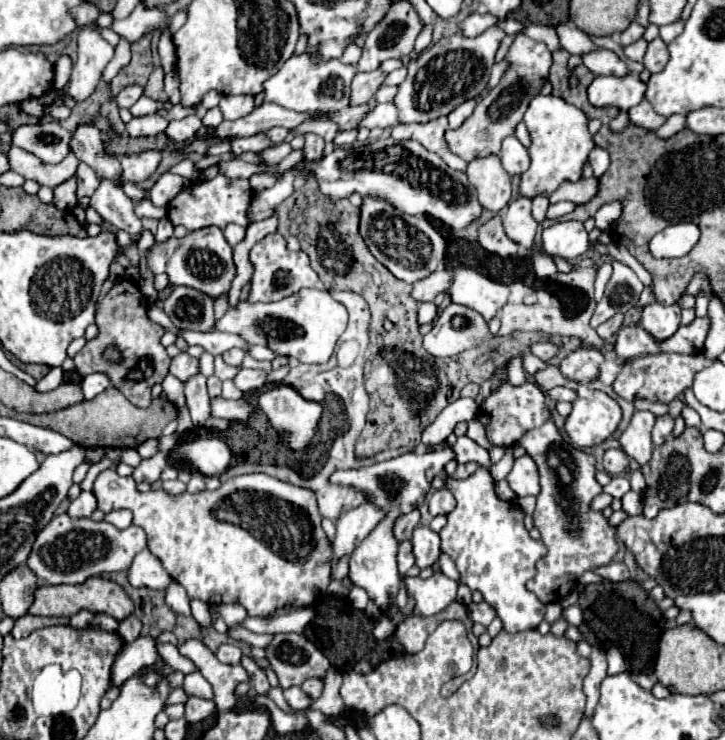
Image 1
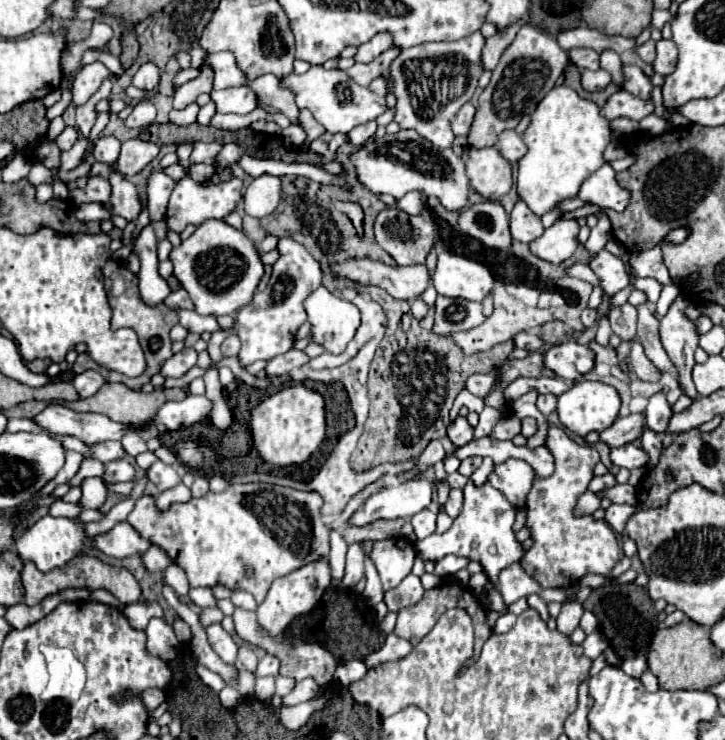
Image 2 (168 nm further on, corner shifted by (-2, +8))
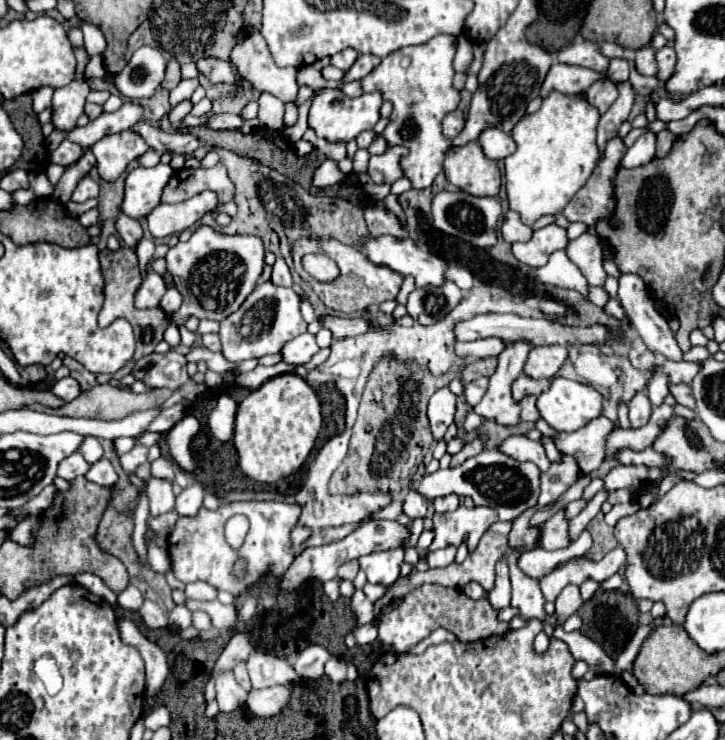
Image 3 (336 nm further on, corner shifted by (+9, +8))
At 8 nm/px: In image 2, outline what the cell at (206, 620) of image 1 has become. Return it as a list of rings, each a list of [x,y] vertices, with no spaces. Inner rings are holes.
[[[211,624],[207,626],[207,638],[209,638],[209,644],[211,648],[229,664],[235,662],[235,656],[237,656],[237,644],[235,644],[235,638],[229,636],[221,624]]]

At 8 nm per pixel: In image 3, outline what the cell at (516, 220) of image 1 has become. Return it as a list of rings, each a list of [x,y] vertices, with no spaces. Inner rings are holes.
[[[510,210],[502,222],[502,236],[506,242],[528,242],[532,238],[532,228],[522,224],[520,214]]]

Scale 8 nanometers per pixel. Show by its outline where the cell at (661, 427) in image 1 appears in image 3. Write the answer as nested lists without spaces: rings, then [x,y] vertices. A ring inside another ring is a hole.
[[[638,392],[630,402],[628,402],[628,418],[632,428],[640,428],[648,422],[652,412],[652,404],[644,392]]]

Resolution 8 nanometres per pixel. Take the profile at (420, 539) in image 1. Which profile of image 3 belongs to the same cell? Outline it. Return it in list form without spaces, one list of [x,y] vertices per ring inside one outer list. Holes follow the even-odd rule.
[[[410,488],[408,496],[406,496],[406,500],[404,500],[404,512],[406,512],[412,520],[416,520],[416,518],[424,518],[426,510],[428,510],[428,498],[420,496],[420,492],[416,492],[414,488]]]

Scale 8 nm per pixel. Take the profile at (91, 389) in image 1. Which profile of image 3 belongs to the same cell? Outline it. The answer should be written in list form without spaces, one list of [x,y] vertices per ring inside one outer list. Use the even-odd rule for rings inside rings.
[[[62,378],[62,380],[58,380],[54,386],[52,386],[52,392],[54,392],[54,396],[58,396],[58,398],[62,398],[64,402],[72,402],[78,394],[80,394],[80,386],[78,386],[78,382],[74,380],[74,378]]]

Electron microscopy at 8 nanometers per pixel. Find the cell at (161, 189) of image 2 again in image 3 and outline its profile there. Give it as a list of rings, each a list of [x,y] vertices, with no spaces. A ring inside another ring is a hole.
[[[158,164],[154,168],[138,166],[126,176],[124,200],[120,204],[120,212],[130,218],[148,216],[158,204],[164,186],[172,176],[172,168],[168,164]]]

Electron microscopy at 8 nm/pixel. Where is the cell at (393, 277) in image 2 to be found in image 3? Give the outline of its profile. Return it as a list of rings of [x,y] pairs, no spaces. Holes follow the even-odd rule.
[[[304,238],[304,240],[296,240],[294,248],[292,248],[292,258],[294,258],[294,268],[296,272],[300,274],[300,278],[304,282],[310,284],[310,288],[314,290],[314,294],[332,310],[336,312],[342,312],[342,314],[354,314],[354,312],[362,312],[364,308],[368,308],[370,304],[380,304],[380,302],[386,302],[386,300],[394,300],[400,286],[402,286],[402,276],[392,272],[390,268],[384,268],[384,266],[374,266],[366,260],[366,256],[354,248],[354,246],[346,246],[346,244],[340,244],[338,240],[332,240],[332,238]],[[310,252],[318,252],[318,254],[324,254],[328,258],[332,258],[338,268],[340,268],[340,278],[334,280],[332,284],[324,284],[324,282],[316,282],[304,268],[302,268],[302,256],[304,254],[310,254]]]

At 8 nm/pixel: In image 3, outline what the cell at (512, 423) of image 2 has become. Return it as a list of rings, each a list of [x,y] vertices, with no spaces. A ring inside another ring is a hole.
[[[476,438],[476,440],[472,440],[470,444],[466,444],[456,456],[452,456],[450,466],[460,466],[464,460],[468,460],[468,458],[476,456],[478,452],[482,452],[482,444],[484,444],[484,438]]]

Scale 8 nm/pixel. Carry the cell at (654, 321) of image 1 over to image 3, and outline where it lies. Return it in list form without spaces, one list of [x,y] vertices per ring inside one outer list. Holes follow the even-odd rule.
[[[676,384],[676,386],[672,386],[672,396],[676,398],[678,404],[682,404],[682,406],[686,406],[690,410],[696,408],[694,406],[694,396],[692,396],[692,390],[690,390],[688,384]]]

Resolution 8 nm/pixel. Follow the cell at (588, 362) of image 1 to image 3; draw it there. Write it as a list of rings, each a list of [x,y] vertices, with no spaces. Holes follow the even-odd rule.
[[[534,346],[528,354],[528,360],[522,372],[530,378],[550,380],[556,376],[560,366],[568,360],[568,346]]]

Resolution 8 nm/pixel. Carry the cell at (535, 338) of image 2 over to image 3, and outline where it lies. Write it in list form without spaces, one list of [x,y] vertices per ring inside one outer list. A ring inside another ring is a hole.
[[[482,338],[474,342],[456,342],[456,356],[462,360],[478,360],[486,356],[498,356],[504,350],[500,338]]]

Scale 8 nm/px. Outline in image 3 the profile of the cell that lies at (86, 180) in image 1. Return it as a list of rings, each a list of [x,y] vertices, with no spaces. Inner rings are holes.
[[[132,130],[108,134],[92,146],[92,152],[96,156],[96,168],[100,176],[108,182],[116,180],[126,170],[128,162],[132,162],[146,150],[148,146],[142,136]]]

